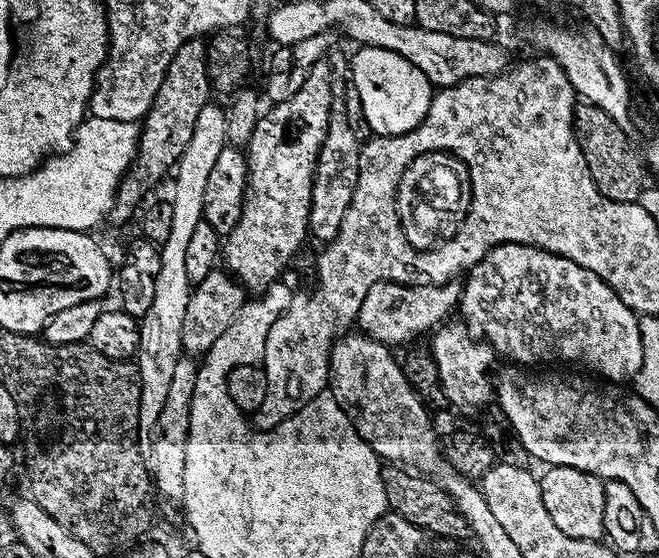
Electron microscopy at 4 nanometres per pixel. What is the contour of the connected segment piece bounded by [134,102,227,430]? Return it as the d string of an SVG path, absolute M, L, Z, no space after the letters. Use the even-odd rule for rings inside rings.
M208 102L200 108L192 128L190 142L176 161L170 181L170 212L168 208L168 238L160 245L158 273L154 278L153 301L146 314L139 317L138 346L134 363L140 376L140 428L156 426L163 404L166 402L170 382L173 381L176 362L182 354L181 328L183 315L191 295L191 285L186 278L185 256L187 243L203 219L204 194L210 170L214 168L227 139L227 115L221 106Z

